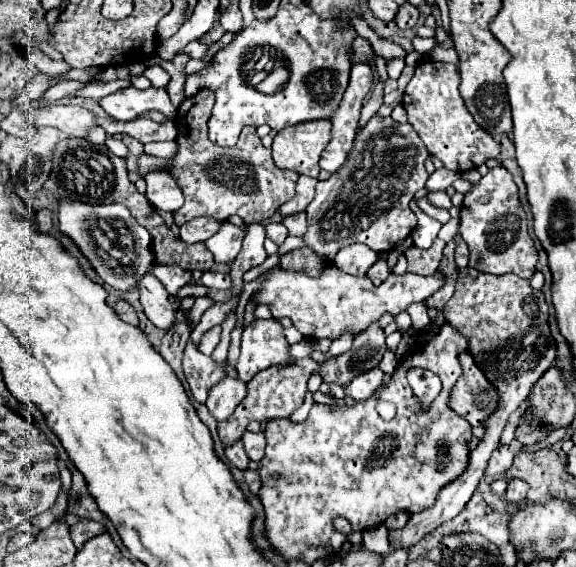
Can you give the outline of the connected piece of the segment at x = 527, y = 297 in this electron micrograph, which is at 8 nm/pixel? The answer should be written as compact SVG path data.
M471 267L459 269L455 293L445 305L443 315L447 323L451 323L467 339L469 343L467 351L477 361L485 377L493 381L501 401L497 401L493 417L485 421L485 433L483 437L479 437L479 445L469 453L469 465L465 473L457 477L457 481L451 481L449 485L445 485L445 489L441 489L433 507L411 515L409 523L403 529L389 531L389 543L395 545L397 541L397 547L407 549L415 545L419 539L423 539L427 533L431 533L435 527L439 527L441 523L453 519L463 511L463 507L467 505L467 501L471 499L473 491L477 489L483 477L485 465L493 449L499 447L499 437L509 415L527 399L531 387L555 361L555 341L549 331L547 313L549 309L545 303L545 295L541 291L531 289L527 279L521 279L511 273L501 277L485 275Z

